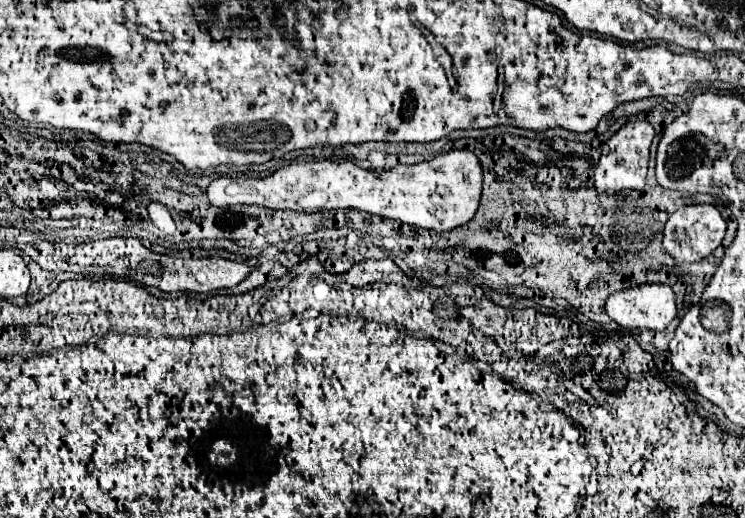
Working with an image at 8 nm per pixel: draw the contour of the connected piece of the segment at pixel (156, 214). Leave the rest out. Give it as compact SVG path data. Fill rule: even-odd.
M152 202L152 204L148 206L148 212L150 212L150 218L152 218L154 226L156 226L164 236L174 234L174 230L176 230L174 220L172 220L170 212L168 212L160 202Z

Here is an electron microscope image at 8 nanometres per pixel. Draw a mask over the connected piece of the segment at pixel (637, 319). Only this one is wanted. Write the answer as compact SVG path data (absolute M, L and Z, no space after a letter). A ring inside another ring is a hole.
M644 284L610 296L606 312L624 328L664 330L676 316L676 298L668 286Z

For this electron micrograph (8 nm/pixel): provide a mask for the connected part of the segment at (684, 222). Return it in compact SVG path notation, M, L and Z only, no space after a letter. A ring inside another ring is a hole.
M688 204L670 214L666 226L664 226L664 238L662 248L666 254L670 254L676 262L700 262L702 258L710 256L720 244L726 234L726 222L712 204Z

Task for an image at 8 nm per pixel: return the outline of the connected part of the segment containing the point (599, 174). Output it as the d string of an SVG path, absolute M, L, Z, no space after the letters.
M630 120L616 134L612 134L612 138L602 148L600 162L594 168L594 184L598 192L614 194L626 188L640 190L640 184L644 184L646 170L648 170L648 150L652 138L654 138L654 128L644 120Z

